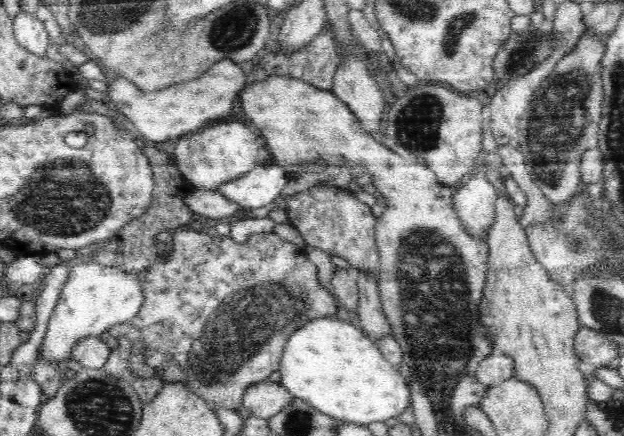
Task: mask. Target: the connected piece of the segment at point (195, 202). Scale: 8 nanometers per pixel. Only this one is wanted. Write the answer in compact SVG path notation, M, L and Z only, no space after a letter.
M194 190L185 198L185 205L194 213L207 217L211 223L228 221L241 212L239 204L228 200L219 190Z

